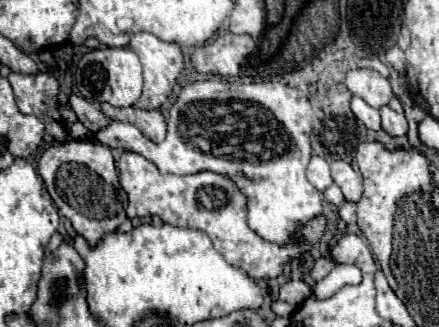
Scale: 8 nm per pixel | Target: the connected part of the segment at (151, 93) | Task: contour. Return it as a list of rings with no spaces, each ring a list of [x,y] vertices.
[[[150,32],[134,34],[128,46],[138,54],[138,58],[142,62],[142,68],[144,68],[144,92],[134,106],[140,108],[140,110],[156,110],[168,100],[168,94],[172,92],[174,82],[176,82],[180,70],[184,68],[184,58],[182,58],[180,46],[174,44],[174,42],[164,42]]]

